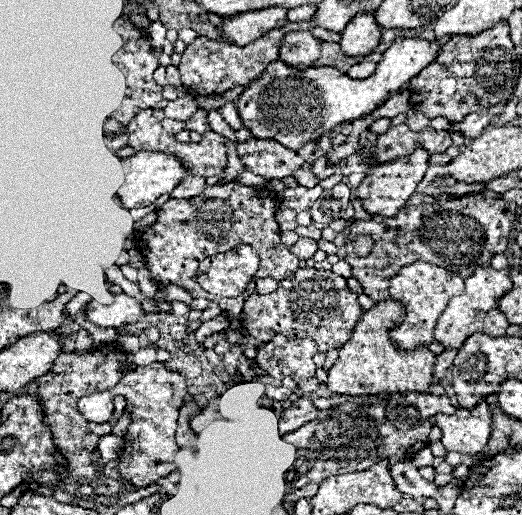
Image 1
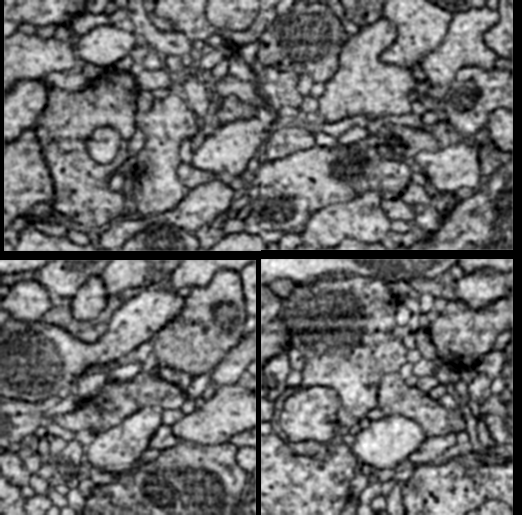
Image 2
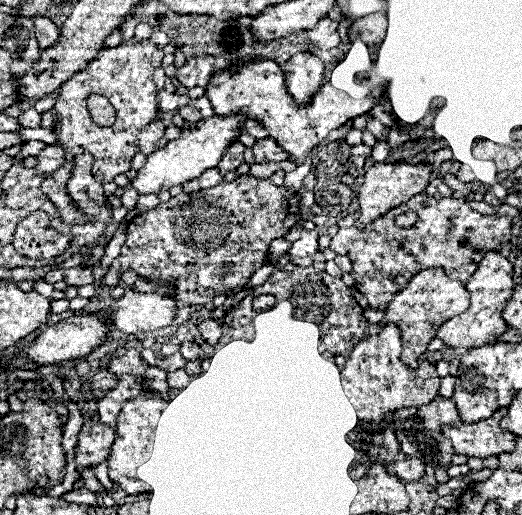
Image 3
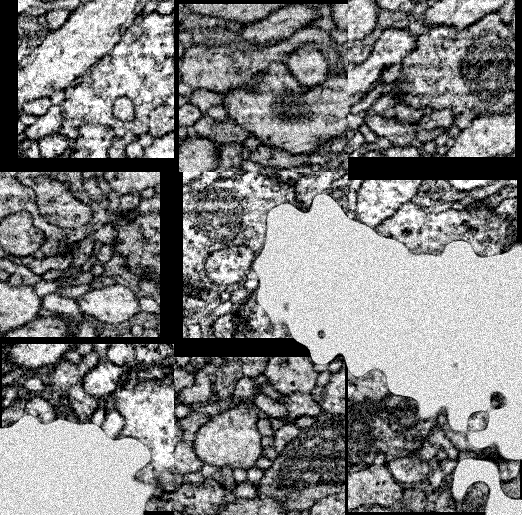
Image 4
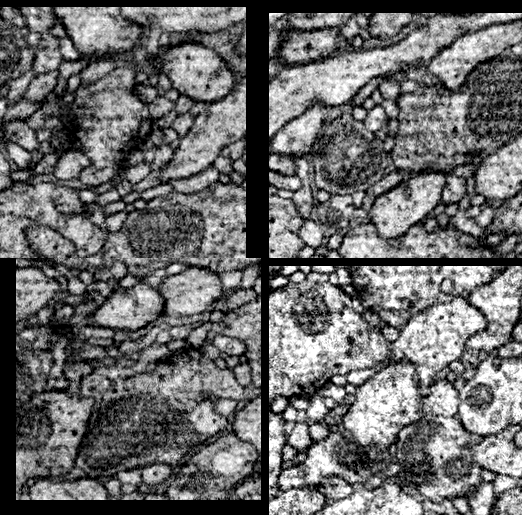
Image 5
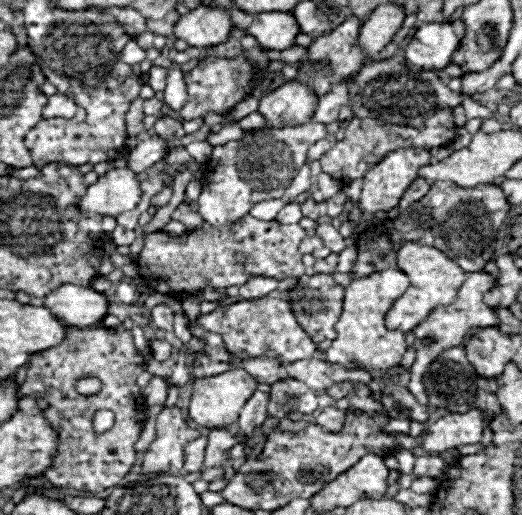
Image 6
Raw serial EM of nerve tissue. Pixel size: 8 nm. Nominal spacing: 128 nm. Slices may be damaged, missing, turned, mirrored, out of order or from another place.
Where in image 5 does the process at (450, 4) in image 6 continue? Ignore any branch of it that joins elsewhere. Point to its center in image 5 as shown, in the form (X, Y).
(453, 66)

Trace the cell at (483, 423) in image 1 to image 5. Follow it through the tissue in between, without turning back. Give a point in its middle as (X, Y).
(497, 452)

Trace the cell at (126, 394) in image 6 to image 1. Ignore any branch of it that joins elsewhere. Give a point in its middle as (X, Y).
(73, 377)

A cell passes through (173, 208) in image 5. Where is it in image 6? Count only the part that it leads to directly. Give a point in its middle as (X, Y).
(184, 266)

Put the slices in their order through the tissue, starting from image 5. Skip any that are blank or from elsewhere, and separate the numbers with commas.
5, 3, 4, 1, 2, 6

